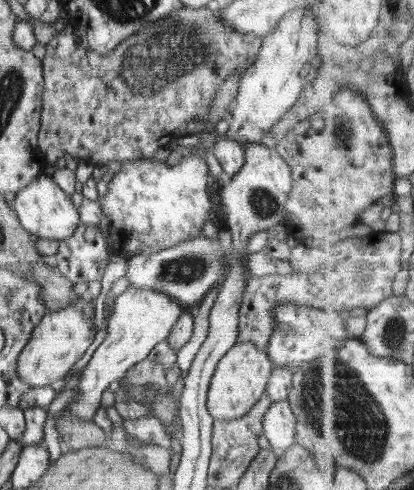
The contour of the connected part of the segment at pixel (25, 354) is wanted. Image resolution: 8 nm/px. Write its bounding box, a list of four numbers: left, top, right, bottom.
[17,295,95,387]

